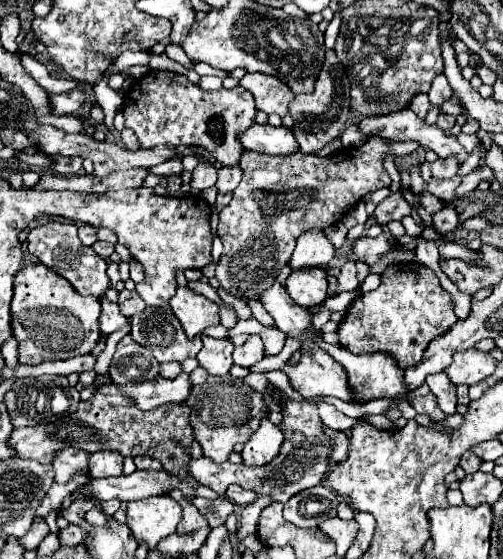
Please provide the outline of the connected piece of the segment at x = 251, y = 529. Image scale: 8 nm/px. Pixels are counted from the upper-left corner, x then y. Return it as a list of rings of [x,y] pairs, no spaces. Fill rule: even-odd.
[[[261,496],[259,500],[256,500],[253,504],[249,504],[243,508],[243,512],[241,512],[241,528],[239,528],[237,533],[238,541],[242,541],[247,534],[255,534],[255,532],[257,532],[259,514],[263,512],[265,506],[269,506],[270,504],[271,498]]]

